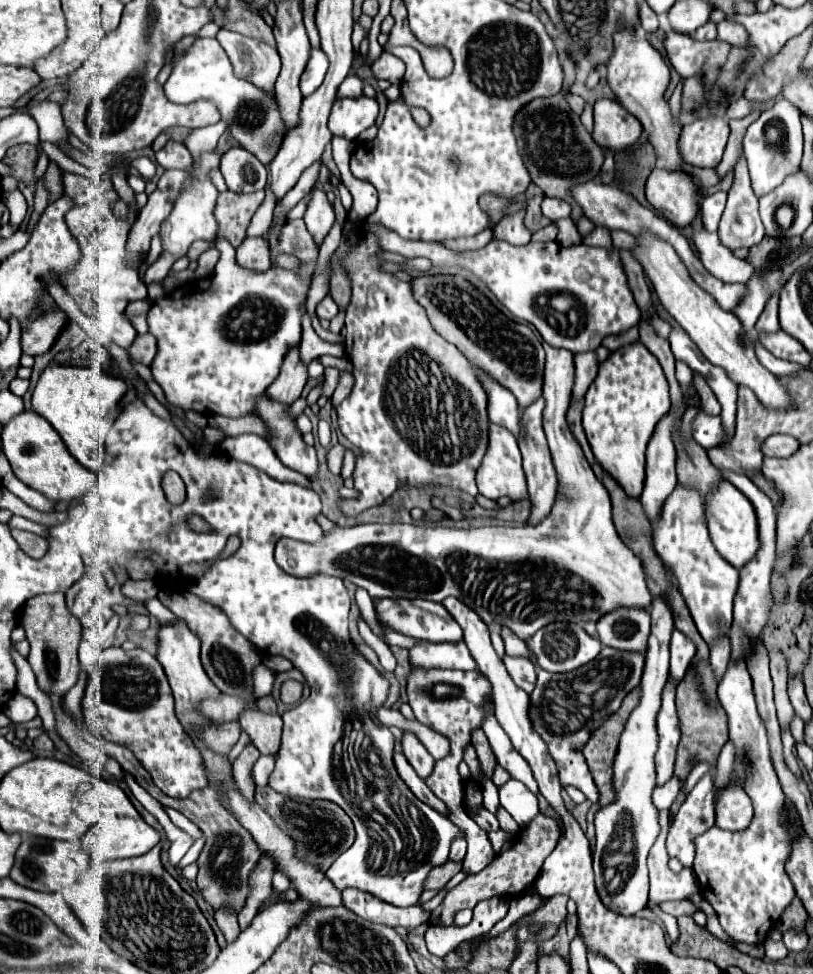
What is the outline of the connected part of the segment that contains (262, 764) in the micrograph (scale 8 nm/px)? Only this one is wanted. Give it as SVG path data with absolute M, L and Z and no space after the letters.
M261 756L251 772L251 780L255 786L267 786L269 774L273 772L273 764L275 764L275 756Z

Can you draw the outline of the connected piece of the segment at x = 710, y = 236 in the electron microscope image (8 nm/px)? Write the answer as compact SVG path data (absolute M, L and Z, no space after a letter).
M697 210L693 222L693 244L703 266L717 278L723 278L723 282L747 282L751 278L751 266L747 266L745 260L727 250L717 232L709 232L703 228L705 226L701 222L701 210Z

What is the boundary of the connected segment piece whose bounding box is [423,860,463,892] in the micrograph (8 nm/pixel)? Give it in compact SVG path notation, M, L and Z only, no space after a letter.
M447 860L441 866L431 868L431 872L423 884L423 890L435 890L435 892L441 890L461 868L463 868L463 862L451 862L451 860Z

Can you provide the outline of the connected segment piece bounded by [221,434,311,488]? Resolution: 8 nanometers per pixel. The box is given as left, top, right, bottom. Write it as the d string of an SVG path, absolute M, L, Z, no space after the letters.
M241 434L231 438L231 444L221 444L221 448L225 452L229 452L233 458L239 458L241 462L251 462L253 466L261 468L263 472L267 472L271 478L279 480L279 482L293 482L305 488L311 488L311 480L305 478L303 474L283 466L279 462L279 458L275 456L275 452L271 450L269 442L265 442L263 438L259 438L257 434Z

